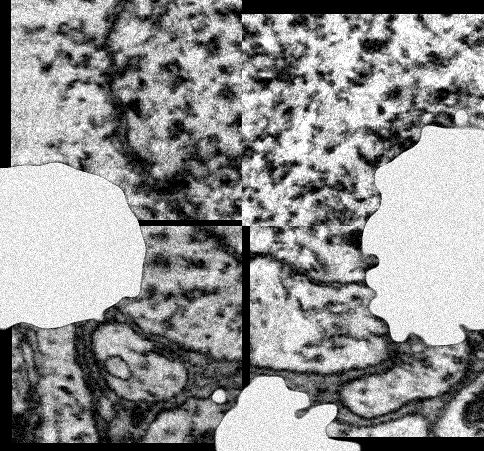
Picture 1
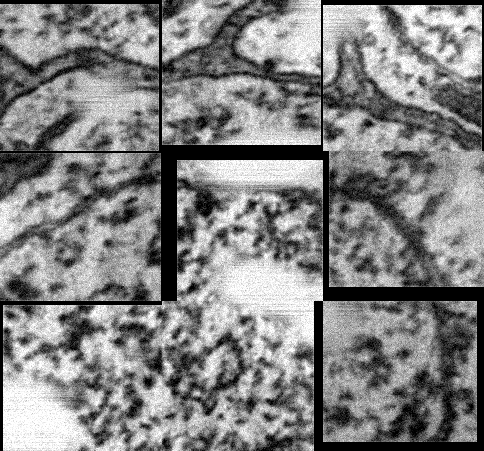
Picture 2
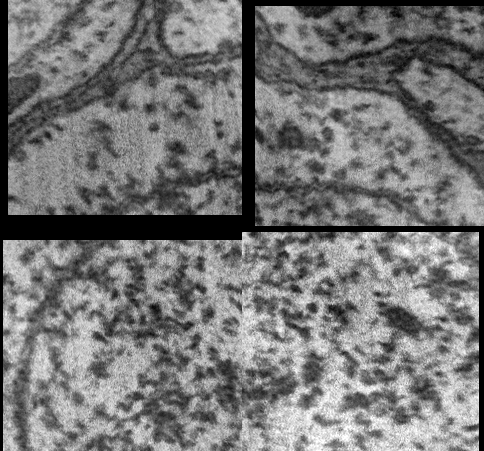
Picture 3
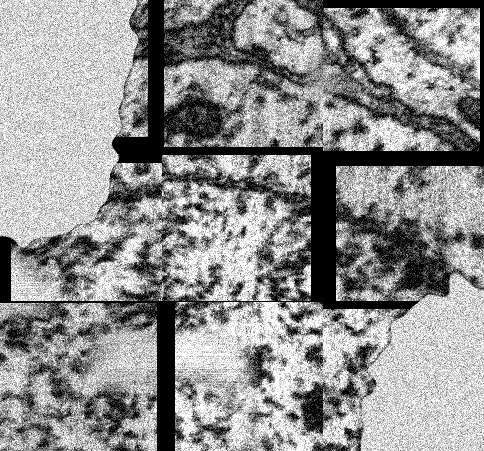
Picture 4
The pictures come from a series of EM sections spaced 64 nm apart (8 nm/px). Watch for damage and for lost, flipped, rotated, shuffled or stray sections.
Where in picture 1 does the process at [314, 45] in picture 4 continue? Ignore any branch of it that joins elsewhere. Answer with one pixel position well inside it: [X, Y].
[158, 373]

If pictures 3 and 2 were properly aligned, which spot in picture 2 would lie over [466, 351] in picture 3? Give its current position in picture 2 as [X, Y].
[21, 369]

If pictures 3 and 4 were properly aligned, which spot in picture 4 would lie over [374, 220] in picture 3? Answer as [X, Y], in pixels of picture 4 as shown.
[123, 223]

